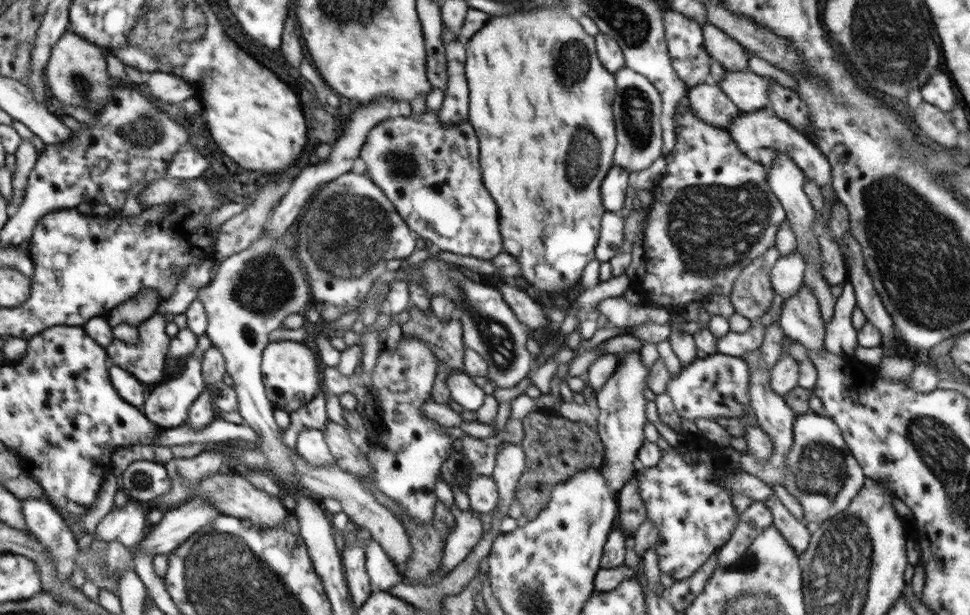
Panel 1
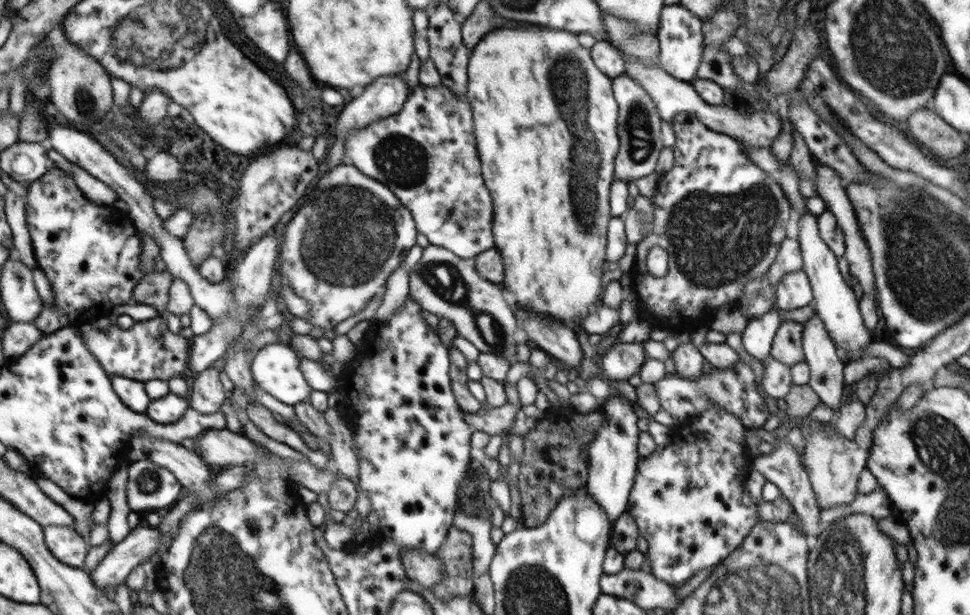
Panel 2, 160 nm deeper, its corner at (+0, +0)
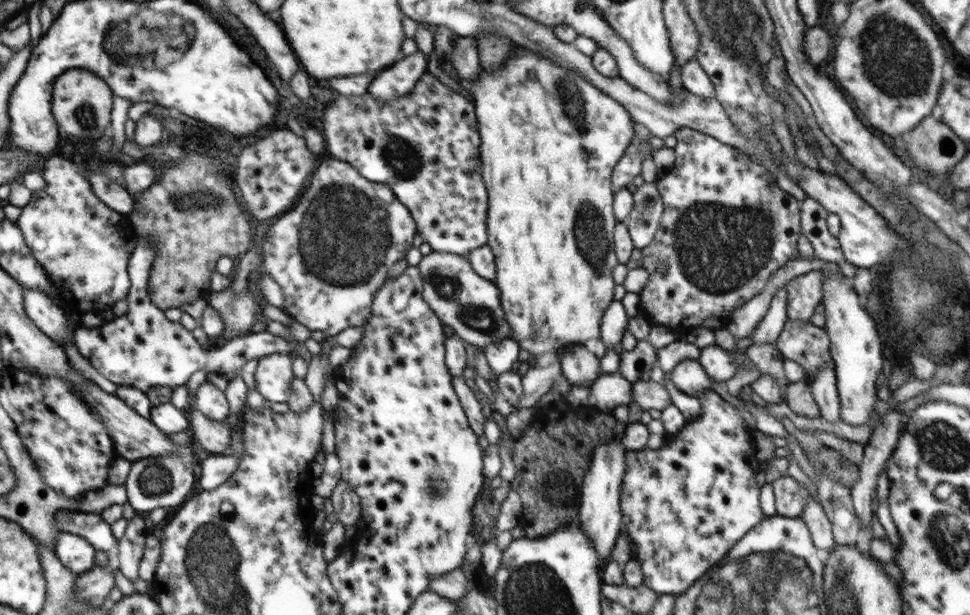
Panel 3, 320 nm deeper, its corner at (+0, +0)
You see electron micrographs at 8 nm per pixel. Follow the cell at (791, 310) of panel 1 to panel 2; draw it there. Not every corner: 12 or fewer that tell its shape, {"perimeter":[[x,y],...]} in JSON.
{"perimeter":[[815,312],[802,323],[808,385],[838,412],[846,362]]}

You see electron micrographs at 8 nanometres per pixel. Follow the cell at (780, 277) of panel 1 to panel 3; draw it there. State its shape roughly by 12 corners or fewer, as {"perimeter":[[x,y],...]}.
{"perimeter":[[823,274],[787,282],[787,317],[810,322],[823,299]]}

